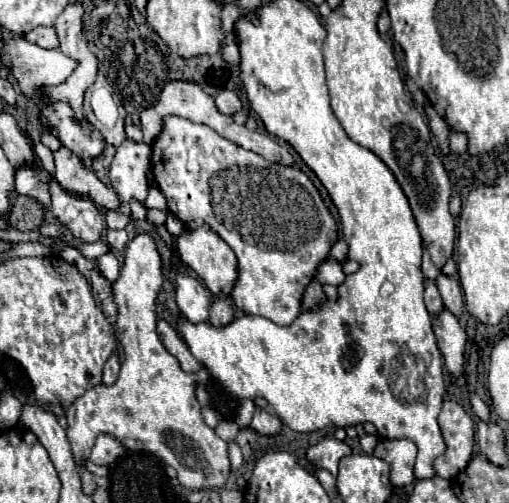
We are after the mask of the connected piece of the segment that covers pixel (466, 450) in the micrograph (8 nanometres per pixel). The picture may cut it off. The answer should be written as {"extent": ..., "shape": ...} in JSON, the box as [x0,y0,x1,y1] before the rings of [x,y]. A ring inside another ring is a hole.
{"extent":[433,400,471,480],"shape":[[[445,400],[443,410],[439,414],[439,426],[447,450],[433,462],[433,468],[437,476],[451,480],[461,470],[465,470],[471,460],[471,418],[461,404]]]}

